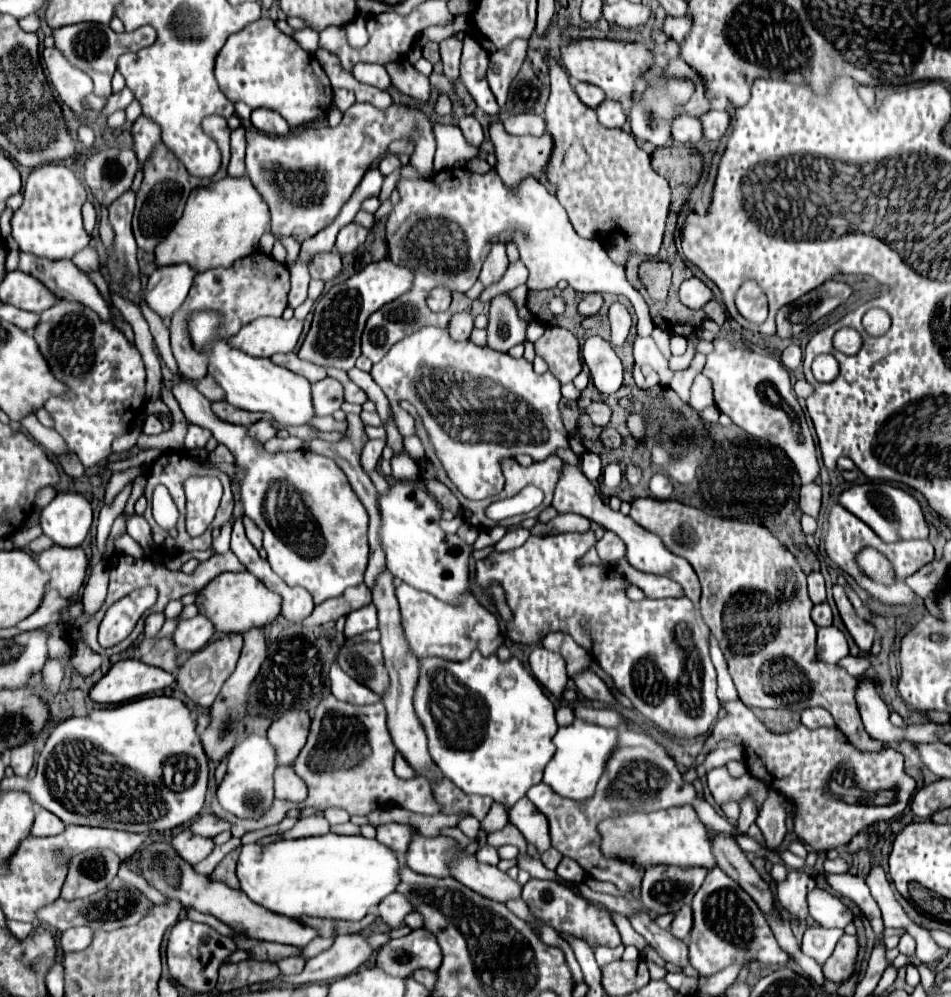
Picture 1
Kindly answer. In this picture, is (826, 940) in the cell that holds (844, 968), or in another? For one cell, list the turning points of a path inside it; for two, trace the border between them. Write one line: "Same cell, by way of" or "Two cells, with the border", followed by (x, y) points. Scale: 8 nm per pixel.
Two cells, with the border (821, 965), (824, 965), (826, 963), (826, 960), (832, 955), (832, 952), (834, 951), (834, 948), (836, 947), (838, 940), (845, 933)

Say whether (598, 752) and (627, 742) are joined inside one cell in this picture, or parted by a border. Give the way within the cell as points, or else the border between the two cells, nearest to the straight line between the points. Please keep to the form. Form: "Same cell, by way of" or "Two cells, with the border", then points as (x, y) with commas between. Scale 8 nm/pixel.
Two cells, with the border (575, 719), (599, 724), (617, 731), (617, 747), (610, 754), (606, 767)

